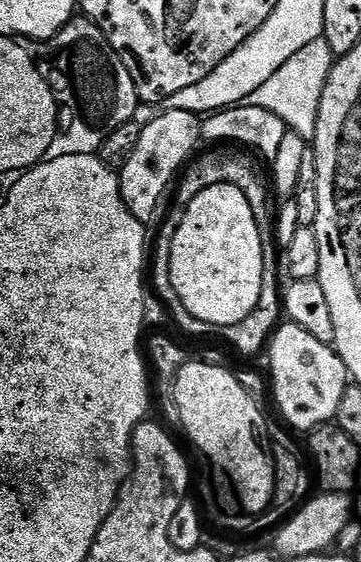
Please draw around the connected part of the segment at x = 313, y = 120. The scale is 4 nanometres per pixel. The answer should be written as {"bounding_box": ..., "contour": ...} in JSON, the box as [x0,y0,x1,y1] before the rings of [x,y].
{"bounding_box":[255,37,335,140],"contour":[[[324,37],[317,38],[307,48],[295,52],[271,80],[267,80],[265,86],[259,87],[255,95],[256,105],[270,110],[279,116],[292,133],[303,136],[307,140],[312,140],[317,127],[317,117],[319,116],[319,104],[325,91],[325,80],[333,70],[335,56],[331,48],[324,40]]]}

